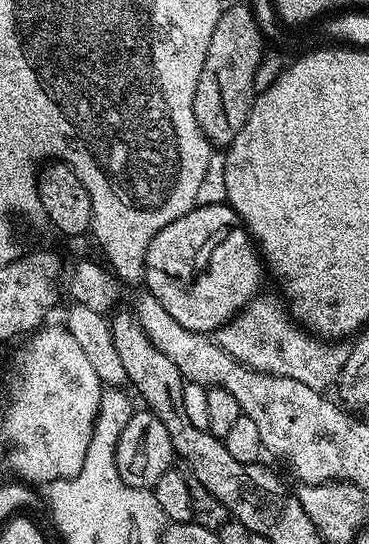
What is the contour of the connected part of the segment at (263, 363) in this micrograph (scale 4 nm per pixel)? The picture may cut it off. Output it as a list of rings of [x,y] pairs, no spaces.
[[[257,296],[248,306],[221,329],[216,330],[214,340],[234,359],[260,373],[275,377],[296,379],[306,387],[327,390],[327,385],[337,384],[340,372],[348,358],[349,346],[344,343],[325,343],[307,329],[294,323],[283,300]]]

